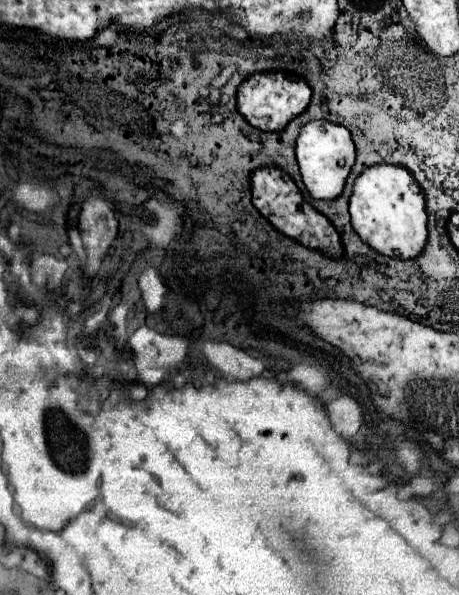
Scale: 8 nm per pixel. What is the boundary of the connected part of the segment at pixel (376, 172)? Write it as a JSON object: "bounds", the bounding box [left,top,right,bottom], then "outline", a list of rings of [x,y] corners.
{"bounds":[350,165,428,259],"outline":[[[374,165],[368,167],[354,183],[350,197],[352,227],[358,237],[382,255],[394,259],[414,259],[424,251],[428,241],[428,215],[424,209],[424,191],[404,167]]]}

